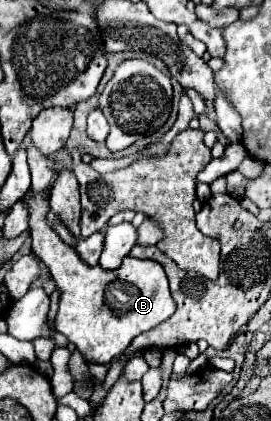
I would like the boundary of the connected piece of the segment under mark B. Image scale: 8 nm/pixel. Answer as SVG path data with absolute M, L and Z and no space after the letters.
M28 191L20 201L28 209L32 253L50 269L56 285L62 289L56 329L76 345L88 363L108 365L124 353L136 335L174 315L176 303L170 295L166 273L160 263L140 261L134 257L126 257L114 271L102 271L98 265L86 267L86 263L78 259L78 253L54 231L52 221L48 219L48 195L50 191Z

